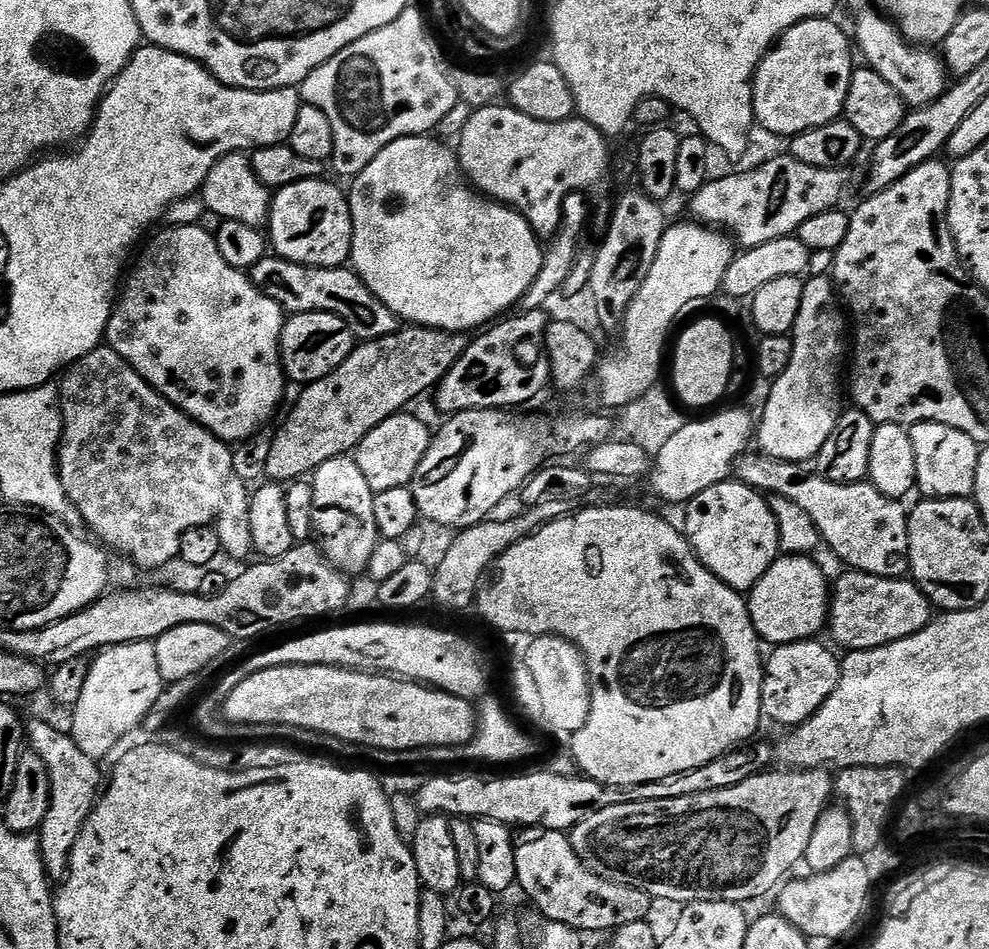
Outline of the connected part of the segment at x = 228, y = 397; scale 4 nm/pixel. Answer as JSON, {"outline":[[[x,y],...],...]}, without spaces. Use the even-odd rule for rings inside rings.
{"outline":[[[177,224],[165,227],[165,232],[160,232],[152,241],[147,241],[148,249],[140,256],[136,265],[131,265],[126,279],[118,292],[118,299],[115,308],[112,310],[112,317],[108,323],[106,333],[106,344],[122,357],[130,367],[135,370],[141,378],[147,382],[158,394],[162,394],[170,401],[175,408],[182,410],[194,422],[198,422],[207,430],[223,440],[229,446],[236,446],[239,440],[248,440],[255,432],[260,432],[272,420],[272,415],[280,408],[284,400],[284,362],[280,358],[280,339],[284,329],[286,313],[284,308],[274,298],[262,294],[252,284],[251,279],[241,269],[230,266],[222,253],[218,251],[218,242],[211,231],[207,232],[204,226],[194,224]]]}

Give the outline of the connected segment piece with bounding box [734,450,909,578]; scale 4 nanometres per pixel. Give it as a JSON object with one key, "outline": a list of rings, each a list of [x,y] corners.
{"outline":[[[756,450],[738,457],[734,465],[737,481],[764,494],[790,498],[818,526],[820,539],[849,569],[885,576],[904,578],[908,571],[909,509],[899,500],[882,494],[871,482],[839,484],[822,478],[811,467],[771,460]]]}

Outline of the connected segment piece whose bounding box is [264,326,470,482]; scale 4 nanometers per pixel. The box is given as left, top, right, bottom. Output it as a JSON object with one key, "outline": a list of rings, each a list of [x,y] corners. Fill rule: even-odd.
{"outline":[[[415,326],[401,327],[386,338],[357,343],[342,366],[301,391],[304,393],[297,398],[288,421],[281,426],[280,433],[268,448],[268,457],[264,460],[264,472],[268,476],[265,477],[272,482],[291,482],[307,477],[318,466],[322,466],[322,462],[330,462],[330,458],[351,453],[362,442],[362,438],[374,430],[374,426],[386,422],[386,418],[395,416],[397,412],[405,411],[409,407],[407,404],[418,399],[423,392],[431,393],[450,366],[462,358],[469,343],[469,337],[463,332]]]}

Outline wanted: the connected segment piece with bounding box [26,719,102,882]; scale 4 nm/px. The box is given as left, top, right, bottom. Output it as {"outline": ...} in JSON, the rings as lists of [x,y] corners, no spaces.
{"outline":[[[29,719],[26,724],[27,743],[31,751],[36,752],[42,762],[46,762],[46,770],[50,774],[50,810],[46,810],[38,839],[44,871],[52,882],[63,881],[68,870],[68,855],[102,795],[101,765],[80,749],[75,736],[64,732],[59,732],[54,725],[44,720]]]}

